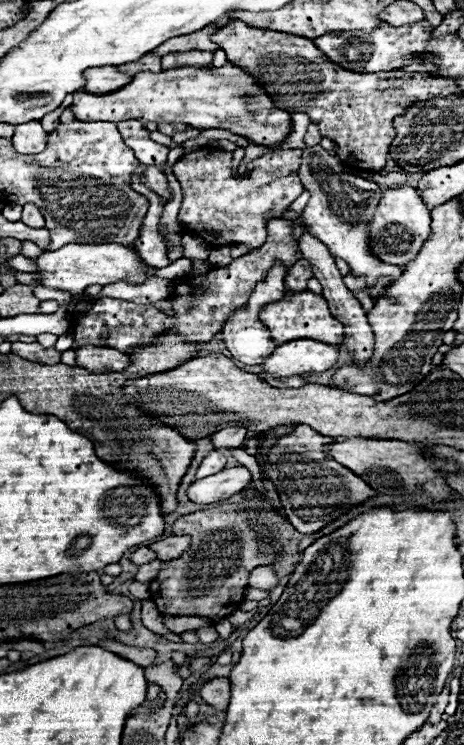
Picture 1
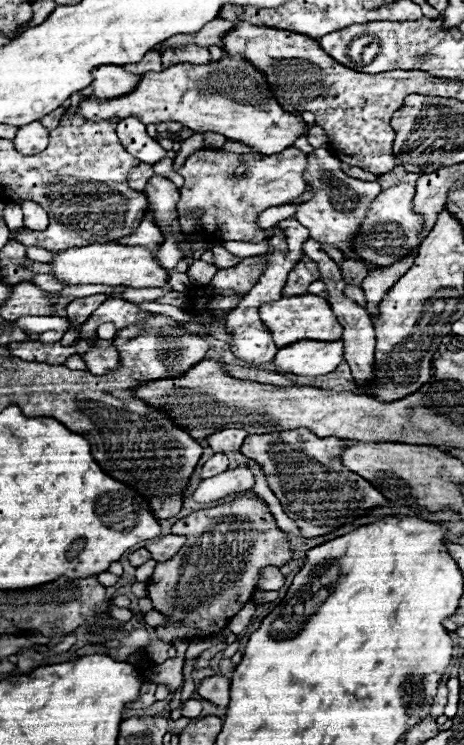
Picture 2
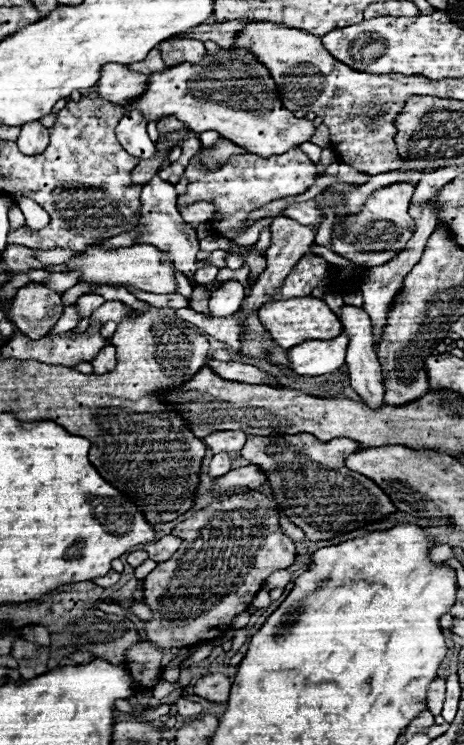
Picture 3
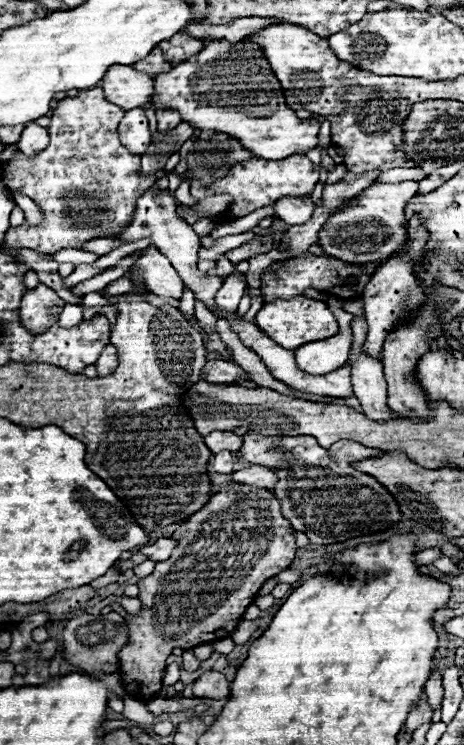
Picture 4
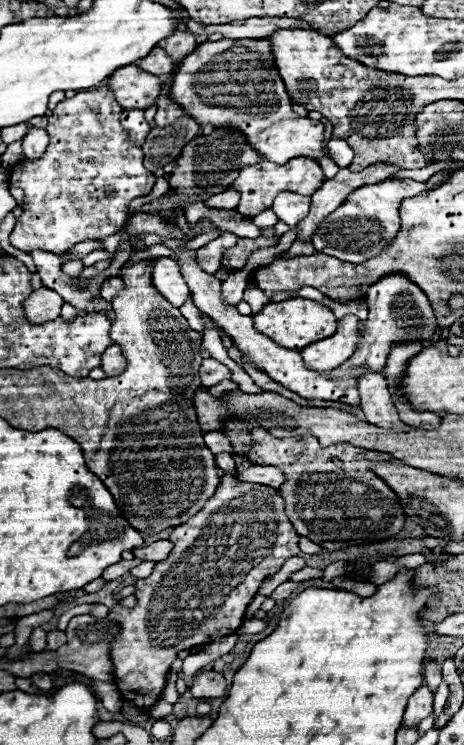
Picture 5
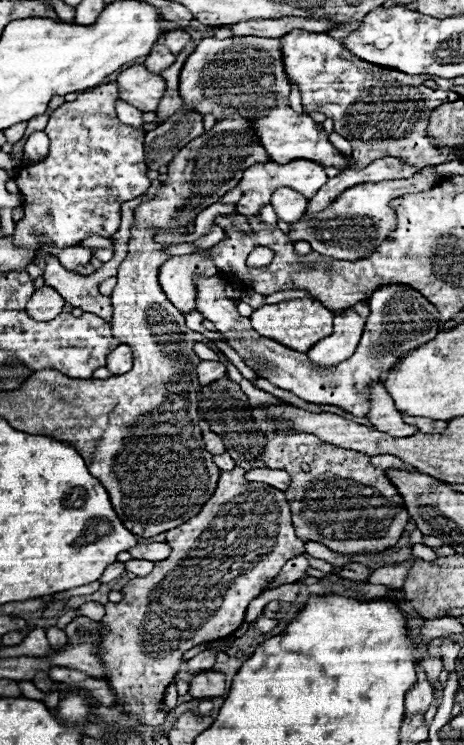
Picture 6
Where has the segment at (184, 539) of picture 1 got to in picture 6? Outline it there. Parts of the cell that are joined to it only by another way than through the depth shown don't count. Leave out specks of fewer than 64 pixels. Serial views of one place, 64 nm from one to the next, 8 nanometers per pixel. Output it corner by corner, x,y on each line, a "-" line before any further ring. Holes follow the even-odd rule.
152,542
152,544
138,544
132,550
128,550
132,554
132,558
138,560
150,560
150,562
158,562
170,556
170,546
166,542

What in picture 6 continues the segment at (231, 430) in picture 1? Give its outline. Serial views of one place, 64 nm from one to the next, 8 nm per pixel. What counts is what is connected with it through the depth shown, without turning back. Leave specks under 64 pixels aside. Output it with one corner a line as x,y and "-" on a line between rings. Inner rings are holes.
204,432
204,442
206,442
206,450
212,452
212,454
222,454
226,448
224,448
224,442
222,438
216,434
216,432

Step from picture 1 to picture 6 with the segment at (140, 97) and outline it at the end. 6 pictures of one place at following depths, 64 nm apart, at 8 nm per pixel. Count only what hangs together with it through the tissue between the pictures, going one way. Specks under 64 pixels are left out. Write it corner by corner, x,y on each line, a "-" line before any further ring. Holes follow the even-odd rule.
232,36
226,40
204,38
184,62
178,92
184,104
192,106
202,118
208,114
216,120
232,114
244,116
272,162
288,164
304,158
322,166
336,166
338,170
350,166
350,160
332,148
322,124
290,108
290,84
282,64
280,40
256,36

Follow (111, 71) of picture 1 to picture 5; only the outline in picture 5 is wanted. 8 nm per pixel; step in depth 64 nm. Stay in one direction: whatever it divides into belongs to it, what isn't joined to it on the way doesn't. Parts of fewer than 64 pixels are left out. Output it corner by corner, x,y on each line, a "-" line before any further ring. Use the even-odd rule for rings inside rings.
132,64
114,70
108,78
108,88
122,108
146,110
154,106
162,88
162,80

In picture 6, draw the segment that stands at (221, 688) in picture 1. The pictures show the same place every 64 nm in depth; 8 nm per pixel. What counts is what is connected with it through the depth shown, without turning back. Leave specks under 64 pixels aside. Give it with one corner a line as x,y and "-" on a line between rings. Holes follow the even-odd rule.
204,670
196,674
194,680
190,682
192,698
214,698
214,696
222,696
224,692
226,692
226,684
222,672

